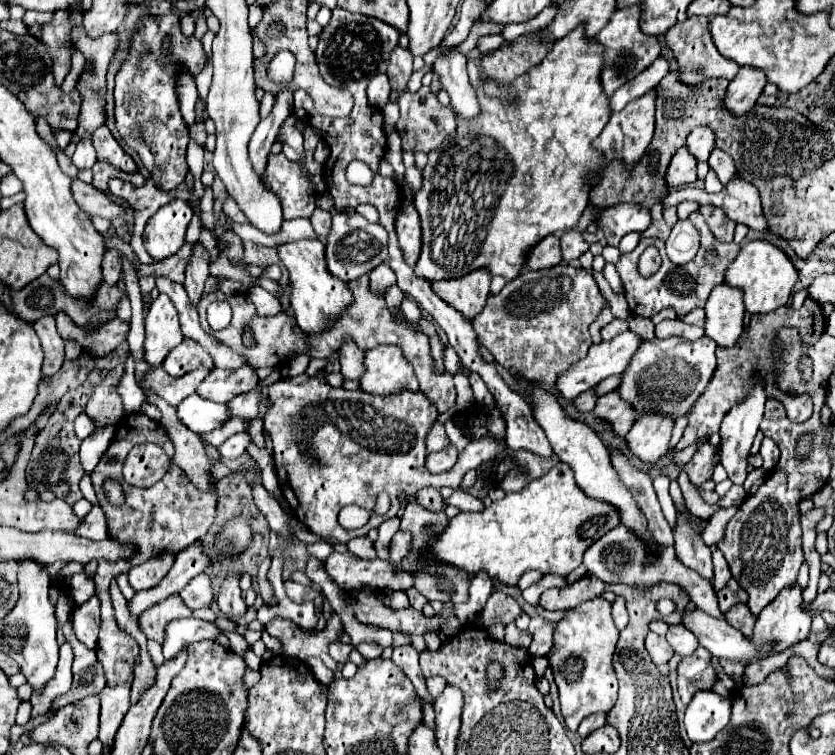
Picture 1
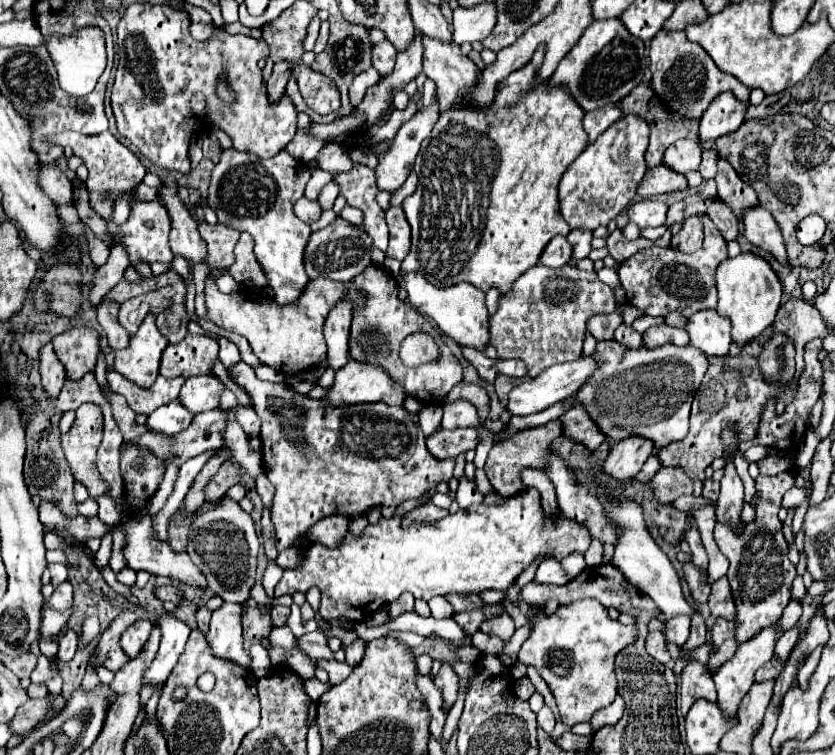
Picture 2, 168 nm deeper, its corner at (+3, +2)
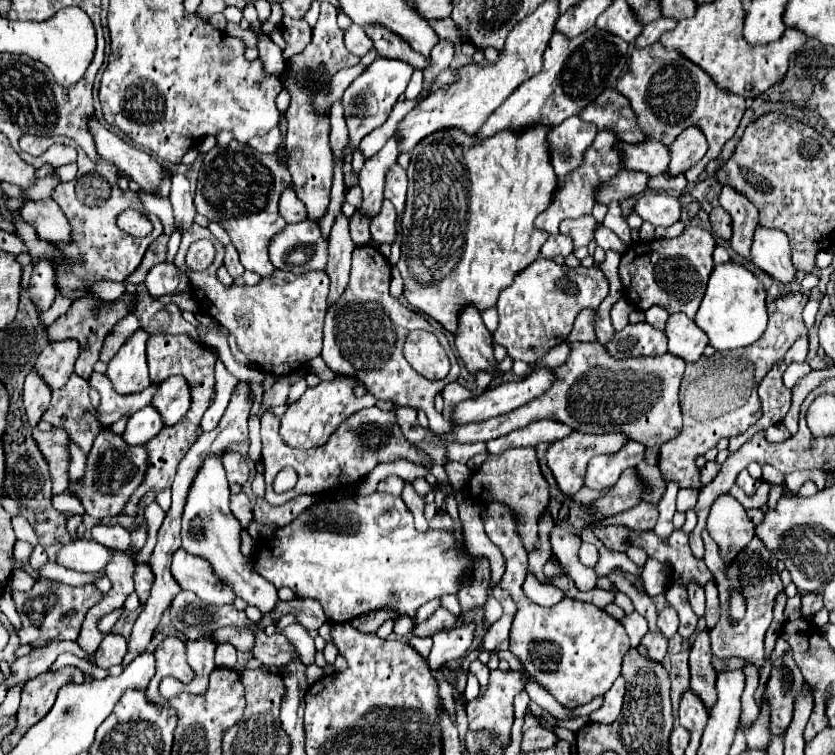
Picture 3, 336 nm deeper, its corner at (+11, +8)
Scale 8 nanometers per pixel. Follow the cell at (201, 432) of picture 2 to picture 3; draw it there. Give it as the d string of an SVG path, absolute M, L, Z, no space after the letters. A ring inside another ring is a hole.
M106 428L96 436L92 452L88 454L88 468L86 468L82 484L80 486L70 484L68 490L82 500L86 514L90 514L92 518L116 516L124 510L130 496L144 482L146 470L148 470L146 446L144 444L142 446L130 446L118 434L114 434L110 428Z

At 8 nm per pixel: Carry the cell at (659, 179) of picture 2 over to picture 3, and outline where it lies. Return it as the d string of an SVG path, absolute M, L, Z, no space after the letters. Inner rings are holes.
M622 170L604 190L600 190L600 204L610 204L612 200L622 200L628 196L638 196L648 190L650 176L636 170Z

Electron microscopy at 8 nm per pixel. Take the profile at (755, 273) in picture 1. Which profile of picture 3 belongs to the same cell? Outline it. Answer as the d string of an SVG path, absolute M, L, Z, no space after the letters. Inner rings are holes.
M734 260L718 264L710 274L704 300L694 320L708 334L710 346L714 346L716 350L734 350L750 346L766 330L766 288L760 278L754 272L746 270L742 264Z

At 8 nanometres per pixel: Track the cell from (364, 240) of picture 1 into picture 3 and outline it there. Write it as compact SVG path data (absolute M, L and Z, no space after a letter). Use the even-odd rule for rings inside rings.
M304 220L298 224L288 224L284 232L272 238L270 258L278 270L288 270L294 274L302 274L308 270L324 270L328 264L328 238L322 236L322 230L316 222Z

